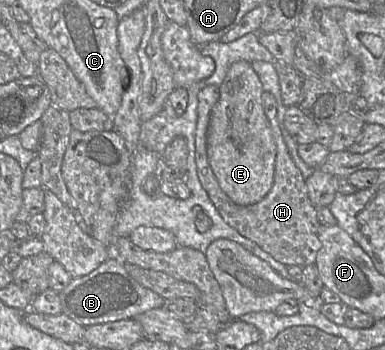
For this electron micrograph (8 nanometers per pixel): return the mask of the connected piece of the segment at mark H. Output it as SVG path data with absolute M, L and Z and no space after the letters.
M208 85L204 87L198 94L198 122L195 136L195 160L197 166L197 173L203 188L207 191L211 201L219 211L224 221L231 227L236 229L242 236L252 240L259 245L265 252L269 253L275 260L284 265L299 265L305 267L307 265L315 264L318 251L321 249L322 243L319 239L319 228L321 226L316 207L311 203L308 197L306 180L301 171L294 163L282 132L278 123L277 104L275 97L267 91L262 94L262 104L264 112L269 120L272 128L273 137L277 147L277 154L275 160L274 183L268 194L258 203L248 206L241 206L232 201L232 199L221 189L219 182L214 174L208 159L208 128L210 125L211 112L220 97L220 86Z

